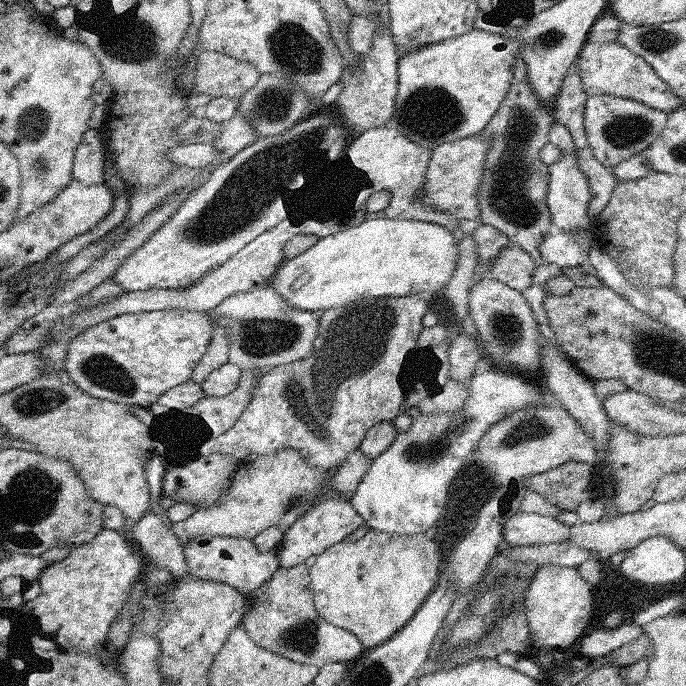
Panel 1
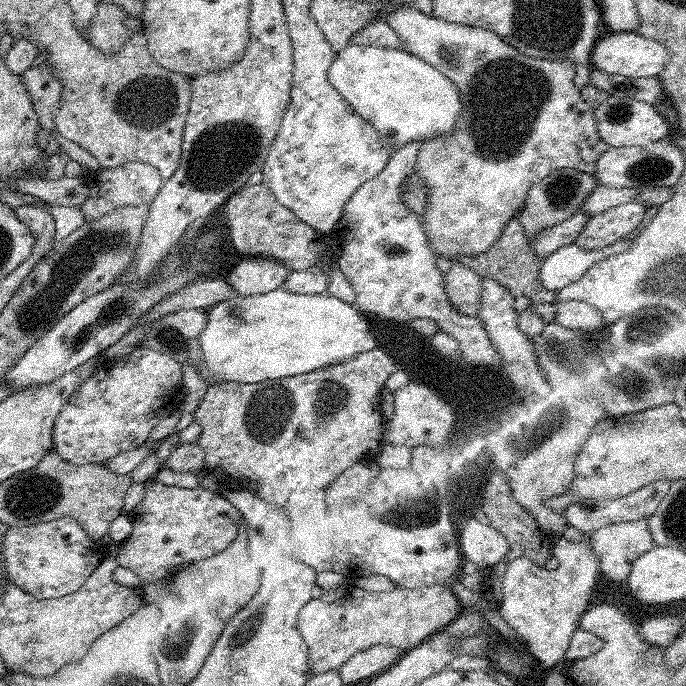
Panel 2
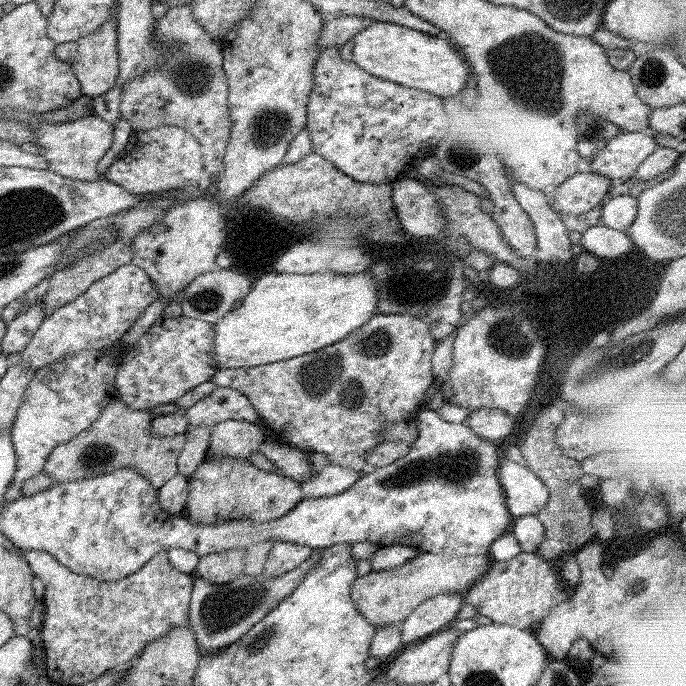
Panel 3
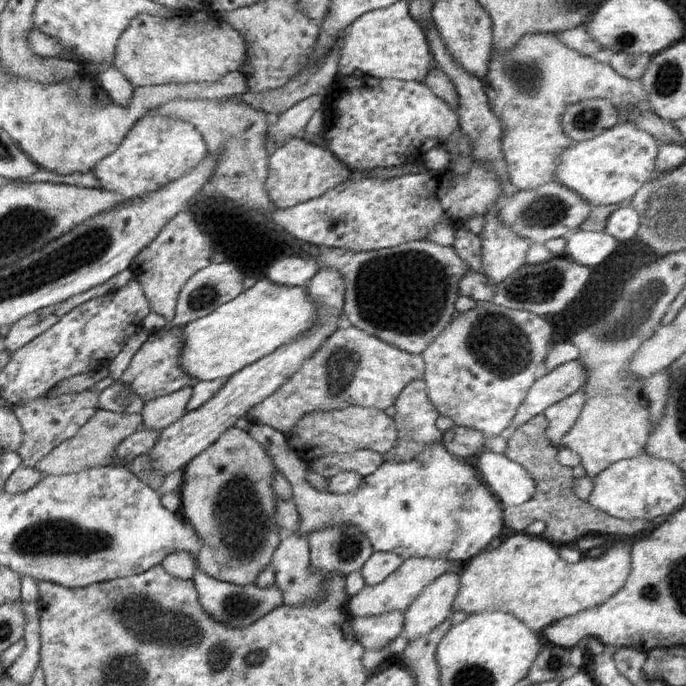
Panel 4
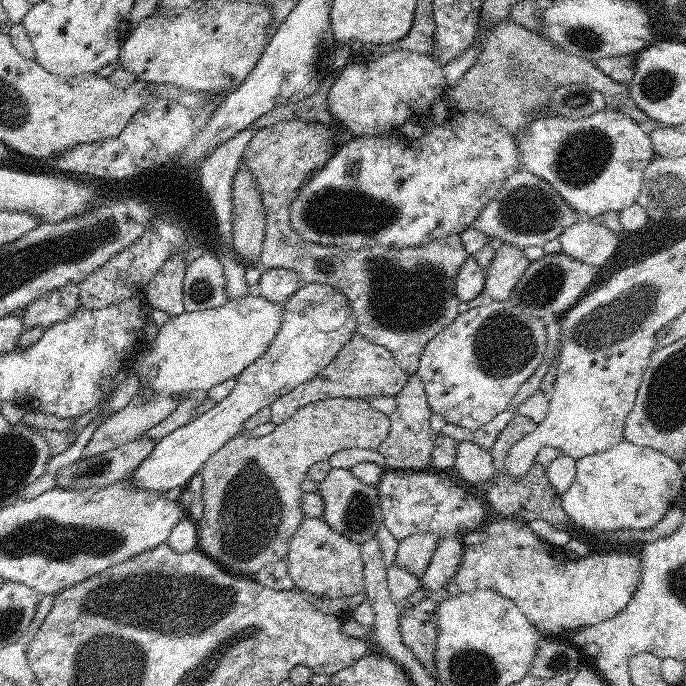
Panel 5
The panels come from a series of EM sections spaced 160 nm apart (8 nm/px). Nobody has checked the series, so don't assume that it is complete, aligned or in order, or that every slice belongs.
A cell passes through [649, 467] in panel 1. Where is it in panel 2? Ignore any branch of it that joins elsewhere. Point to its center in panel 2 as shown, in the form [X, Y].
[623, 455]

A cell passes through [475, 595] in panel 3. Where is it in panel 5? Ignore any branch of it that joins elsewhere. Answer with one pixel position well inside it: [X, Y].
[555, 593]

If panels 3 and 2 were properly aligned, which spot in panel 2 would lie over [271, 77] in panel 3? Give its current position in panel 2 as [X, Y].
[235, 102]

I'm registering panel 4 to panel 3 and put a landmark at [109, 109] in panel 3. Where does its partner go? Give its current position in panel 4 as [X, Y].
[107, 107]

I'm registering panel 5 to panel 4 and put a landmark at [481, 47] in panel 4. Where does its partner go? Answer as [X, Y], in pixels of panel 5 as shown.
[474, 22]

